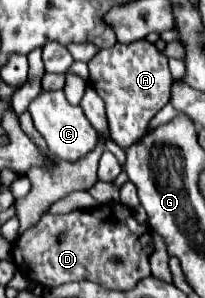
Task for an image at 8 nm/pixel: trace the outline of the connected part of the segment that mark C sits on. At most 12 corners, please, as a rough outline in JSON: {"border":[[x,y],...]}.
{"border":[[63,90],[41,92],[29,112],[53,156],[77,162],[97,130]]}

